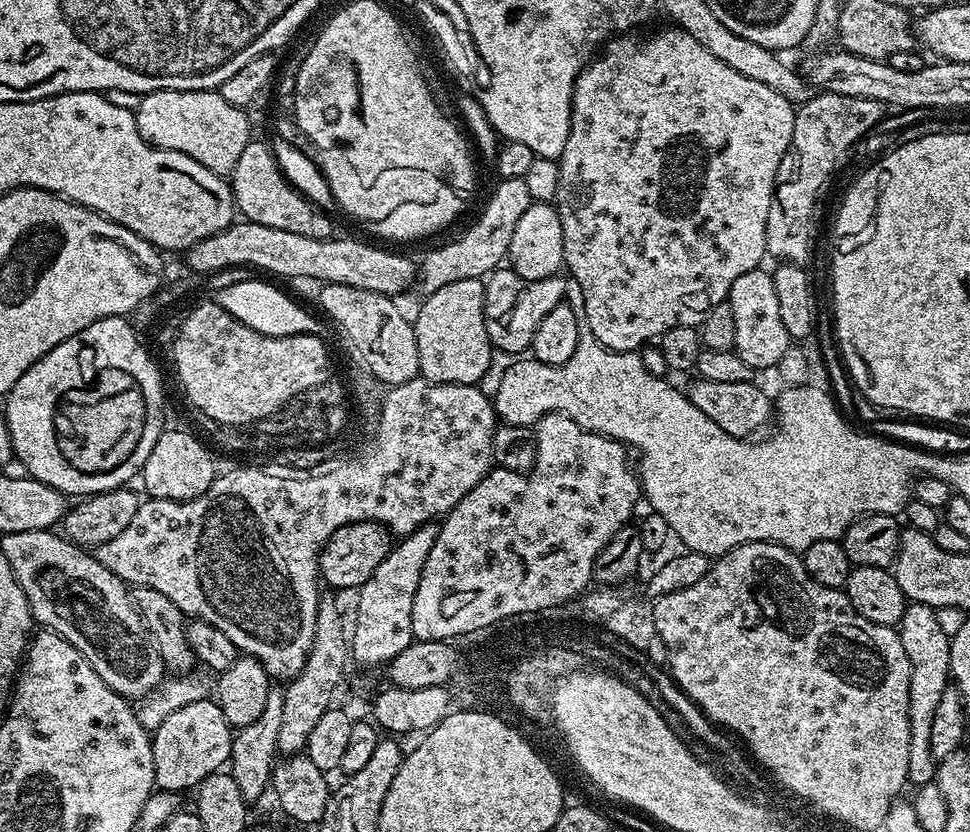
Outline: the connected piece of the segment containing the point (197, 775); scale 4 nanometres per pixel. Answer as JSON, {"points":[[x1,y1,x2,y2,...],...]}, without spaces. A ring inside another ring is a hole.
{"points":[[215,699,190,702,190,706,174,710,174,714,151,733,156,788,181,794,187,793,187,788,199,788,206,777,221,771,231,761,233,735,234,729,226,722,226,714,222,714]]}

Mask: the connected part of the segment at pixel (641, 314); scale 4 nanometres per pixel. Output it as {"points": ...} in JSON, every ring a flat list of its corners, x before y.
{"points":[[675,26,669,29,669,32,654,33,641,44,635,44,628,34,609,39,603,51,583,65,572,91,570,134,558,158,554,203,562,222,564,268,567,275,582,286,582,298,586,298,586,322,590,322,594,338,615,352,640,350,666,330,674,330,674,326,696,328,709,310,727,301,734,278,742,278,742,274,765,263,763,260,766,260,768,250,766,218,770,214,772,196,776,193,778,166,794,134,796,108,782,98,782,94,770,90,770,86,762,86,762,82,754,82,754,78,746,78,746,74,738,74,738,70,730,70,726,62,714,58,714,54,710,54,702,42,694,42,690,34]]}

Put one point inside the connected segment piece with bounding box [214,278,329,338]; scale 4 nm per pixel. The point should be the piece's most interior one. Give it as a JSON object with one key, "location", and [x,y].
{"location":[263,308]}

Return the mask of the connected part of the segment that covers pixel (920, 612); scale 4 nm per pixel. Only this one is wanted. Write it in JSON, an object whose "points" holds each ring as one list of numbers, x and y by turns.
{"points":[[909,603,900,619,898,631,902,638,902,647,906,649,906,658,910,658,910,762,906,765,908,784,931,784,936,778,938,762,930,750,930,730,934,723,934,714,938,710,938,702,942,702,942,694,950,686,952,641,938,627,936,609,925,604]]}

